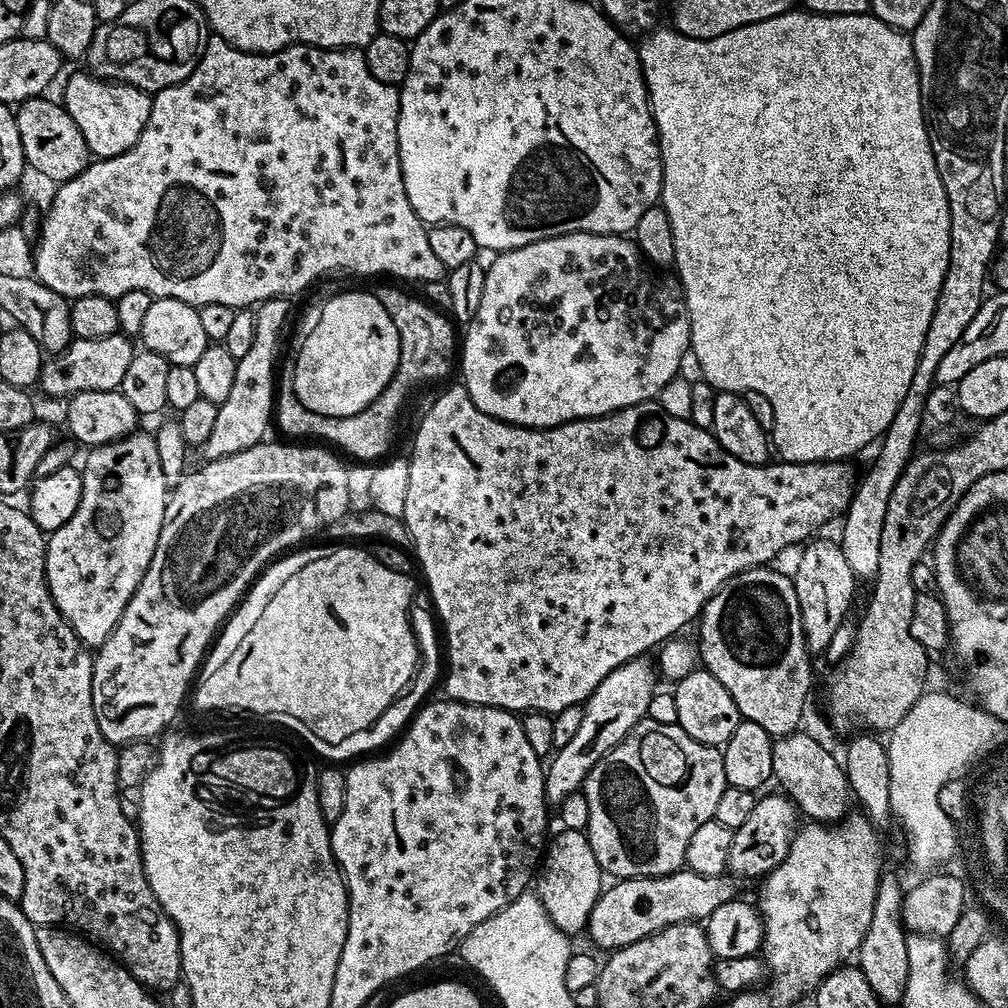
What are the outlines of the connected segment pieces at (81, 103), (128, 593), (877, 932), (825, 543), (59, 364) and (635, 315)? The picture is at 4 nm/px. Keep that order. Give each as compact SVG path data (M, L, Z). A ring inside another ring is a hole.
M81 70L65 82L62 103L70 118L74 118L78 130L82 130L82 138L86 138L89 153L96 158L107 158L130 150L130 146L138 142L150 118L152 96L129 84L101 80L100 77Z
M137 430L130 436L123 436L121 440L115 440L109 444L97 444L89 452L92 453L85 458L84 464L82 463L82 498L78 502L78 510L74 510L74 518L70 518L70 522L58 526L58 530L54 530L47 537L46 580L50 594L62 614L62 618L72 627L74 634L82 641L85 648L95 650L106 642L106 638L114 630L118 618L122 618L122 610L126 610L134 590L142 582L142 578L150 566L150 558L154 558L154 550L158 546L158 534L162 530L170 489L162 474L162 462L158 462L158 446L155 435L148 433L147 436L143 430Z
M885 871L878 882L878 894L874 902L874 914L870 918L870 926L860 943L858 953L858 967L860 973L870 982L870 990L885 1005L899 1005L904 999L906 982L908 981L908 945L909 933L901 923L901 912L903 910L903 898L905 896L905 885L900 885L900 880L894 873Z
M811 539L804 547L804 551L793 573L795 593L798 594L799 610L802 614L802 626L804 640L807 643L809 653L825 653L831 638L838 630L846 612L850 608L850 602L854 596L854 583L856 577L850 566L847 565L846 556L842 552L839 543L835 540Z
M124 334L89 340L73 339L63 352L55 353L40 369L38 388L48 396L64 396L63 398L77 396L86 390L117 391L134 355L131 343L133 341Z
M593 232L562 234L530 242L530 246L518 246L514 250L495 253L491 259L492 265L489 263L486 268L486 287L482 290L482 303L478 306L478 314L474 314L474 318L466 326L465 332L468 333L465 336L463 333L462 351L458 356L458 368L464 371L462 386L470 394L474 406L482 410L482 414L490 414L495 420L516 424L519 428L553 428L571 420L608 416L611 412L635 404L655 401L662 386L666 386L666 382L670 382L681 371L680 363L683 362L684 355L686 357L689 355L692 343L692 327L688 317L688 307L684 301L684 289L680 287L680 281L676 278L655 280L647 272L649 269L640 255L640 249L627 235L607 236ZM507 364L519 366L520 388L516 388L514 394L500 396L498 389L494 387L494 381L496 381L496 372L501 372Z

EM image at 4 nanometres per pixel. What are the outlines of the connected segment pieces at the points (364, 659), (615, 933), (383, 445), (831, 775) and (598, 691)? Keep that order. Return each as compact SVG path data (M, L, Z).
M336 546L329 556L316 556L313 560L308 560L300 568L300 560L296 554L284 554L261 574L260 577L255 577L254 583L249 587L246 595L241 599L240 603L236 605L234 611L231 613L230 619L219 629L218 635L215 637L214 643L211 645L210 651L207 653L206 659L203 661L202 667L198 672L198 679L194 684L194 696L196 692L196 704L200 708L241 708L244 712L257 712L258 715L267 717L274 712L292 712L292 716L300 716L300 720L308 720L308 724L312 724L312 728L316 728L316 732L320 732L320 736L324 736L324 740L340 740L340 736L348 736L349 734L356 732L357 729L365 729L366 726L370 726L376 718L395 699L399 698L401 692L403 692L412 683L413 676L416 675L417 667L421 662L420 647L417 644L416 636L412 631L411 624L411 612L414 607L414 600L412 600L412 582L414 582L412 576L406 574L398 574L398 570L389 570L388 567L382 566L382 562L378 562L378 558L374 558L371 551L367 547L364 548L344 548L348 546Z
M687 868L664 876L623 877L613 881L612 884L610 888L605 887L601 891L599 898L596 899L594 908L590 912L586 929L587 936L589 935L598 947L608 948L607 950L615 950L632 945L634 941L640 940L642 936L654 931L660 931L666 925L706 920L718 906L737 899L741 893L739 892L740 887L742 887L740 878L731 874L706 876L694 874L693 871Z
M400 288L375 289L374 295L378 298L378 302L384 300L382 306L388 304L386 314L390 314L390 318L400 335L400 365L396 368L394 378L390 378L386 390L382 390L382 394L378 394L378 398L374 398L374 402L370 402L370 406L366 406L366 410L361 416L327 416L326 414L314 414L314 410L306 410L306 406L302 406L302 402L298 402L296 397L291 371L281 371L278 376L278 391L274 396L274 424L275 427L280 427L288 435L285 437L308 438L304 436L313 436L316 439L313 441L327 442L329 445L337 444L337 446L332 446L339 449L341 453L349 452L356 460L379 461L389 455L388 447L391 446L392 435L396 432L396 419L399 418L400 411L403 410L404 403L407 402L412 388L426 383L427 380L440 380L451 368L454 368L454 357L458 352L458 332L456 336L455 330L457 331L457 329L447 315L444 317L438 309L431 308L426 301L419 300L418 297L411 296L410 293L403 292Z
M804 730L781 736L773 743L772 774L775 783L781 784L783 794L803 815L804 812L808 815L809 821L822 824L839 822L849 811L848 775L845 774L841 761L837 757L835 760L814 737L807 736Z
M647 655L636 656L630 662L618 666L618 670L610 670L596 689L588 695L582 707L582 723L574 738L566 742L566 746L555 749L554 755L547 761L544 774L544 798L549 805L559 806L566 794L574 794L584 787L584 779L590 770L611 748L618 746L622 738L639 720L648 715L650 698L658 691L658 668L648 661Z

